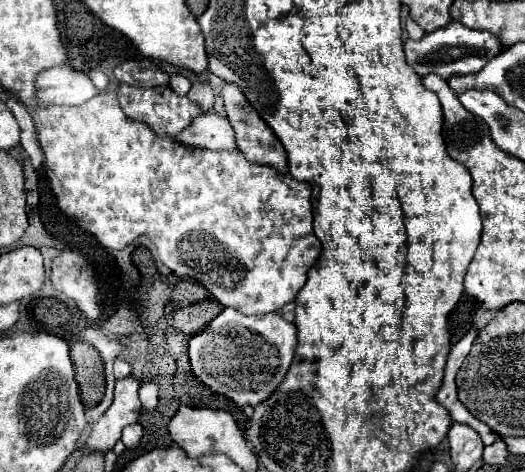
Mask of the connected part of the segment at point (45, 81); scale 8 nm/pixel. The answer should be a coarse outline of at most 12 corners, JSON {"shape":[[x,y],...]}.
{"shape":[[51,68],[37,78],[41,104],[83,104],[97,96],[85,72]]}

